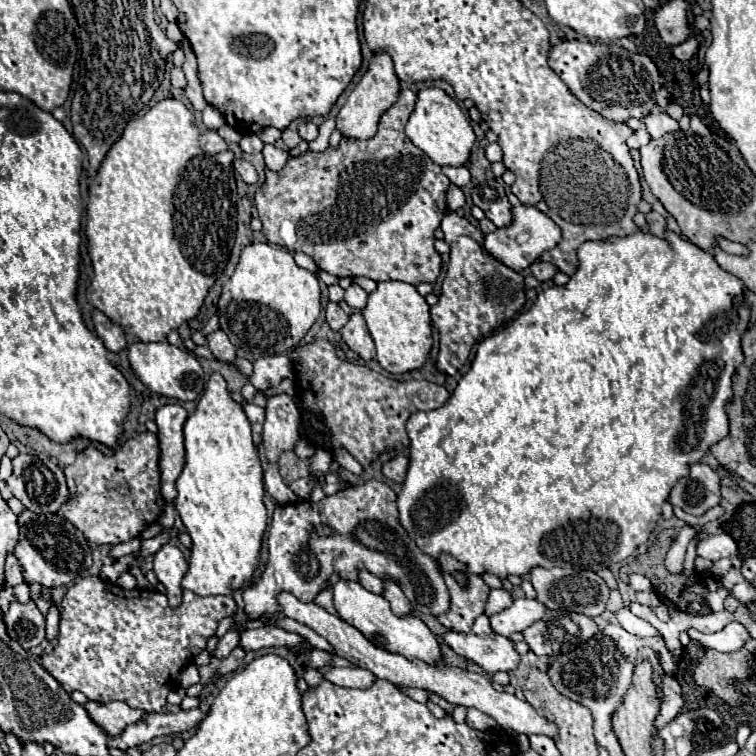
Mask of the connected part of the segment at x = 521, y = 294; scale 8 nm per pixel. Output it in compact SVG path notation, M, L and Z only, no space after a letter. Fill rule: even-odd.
M446 212L440 224L444 240L450 244L450 264L442 284L438 304L430 308L432 322L440 332L440 352L436 368L444 372L444 362L464 364L470 348L506 324L526 302L524 278L512 268L492 258L482 244L482 232L456 212Z

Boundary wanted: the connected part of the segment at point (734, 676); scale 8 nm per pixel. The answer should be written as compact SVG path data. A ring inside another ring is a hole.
M704 648L704 656L700 660L700 666L694 670L694 680L698 686L704 686L712 690L716 696L726 700L730 706L736 706L744 702L744 696L734 692L732 682L748 678L746 660L752 656L748 650L741 648L730 654L720 654L716 650Z

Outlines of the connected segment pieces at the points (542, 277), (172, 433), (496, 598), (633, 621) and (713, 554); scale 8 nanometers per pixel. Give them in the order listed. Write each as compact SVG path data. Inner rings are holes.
M536 260L536 262L530 266L530 270L532 270L532 276L534 276L536 280L540 280L540 282L550 282L552 276L558 272L554 264L542 262L542 260Z
M166 404L156 410L156 426L160 440L160 472L162 472L162 496L174 500L176 480L184 468L184 436L182 428L188 414L180 404Z
M494 588L494 590L490 590L488 602L486 602L486 614L492 616L492 614L508 608L512 602L514 602L514 600L512 600L512 594L510 594L508 590L504 590L504 588L498 588L498 590L496 590L496 588Z
M628 608L618 610L618 612L616 612L616 616L618 616L618 622L620 622L620 624L630 632L630 634L634 634L634 636L648 638L648 636L656 636L656 634L658 634L658 632L656 632L656 628L654 628L652 624L648 624L646 620L642 620L642 618L634 616Z
M714 534L714 536L708 536L706 540L702 540L698 544L696 552L698 552L698 556L708 558L708 560L720 560L720 558L728 558L728 556L736 554L738 546L730 534Z

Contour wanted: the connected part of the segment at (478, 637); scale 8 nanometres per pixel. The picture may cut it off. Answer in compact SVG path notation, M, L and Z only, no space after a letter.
M486 614L476 618L468 634L448 630L444 634L444 642L456 654L472 660L490 676L496 672L510 672L520 662L520 656L514 650L512 640L494 634L490 630L490 622Z

